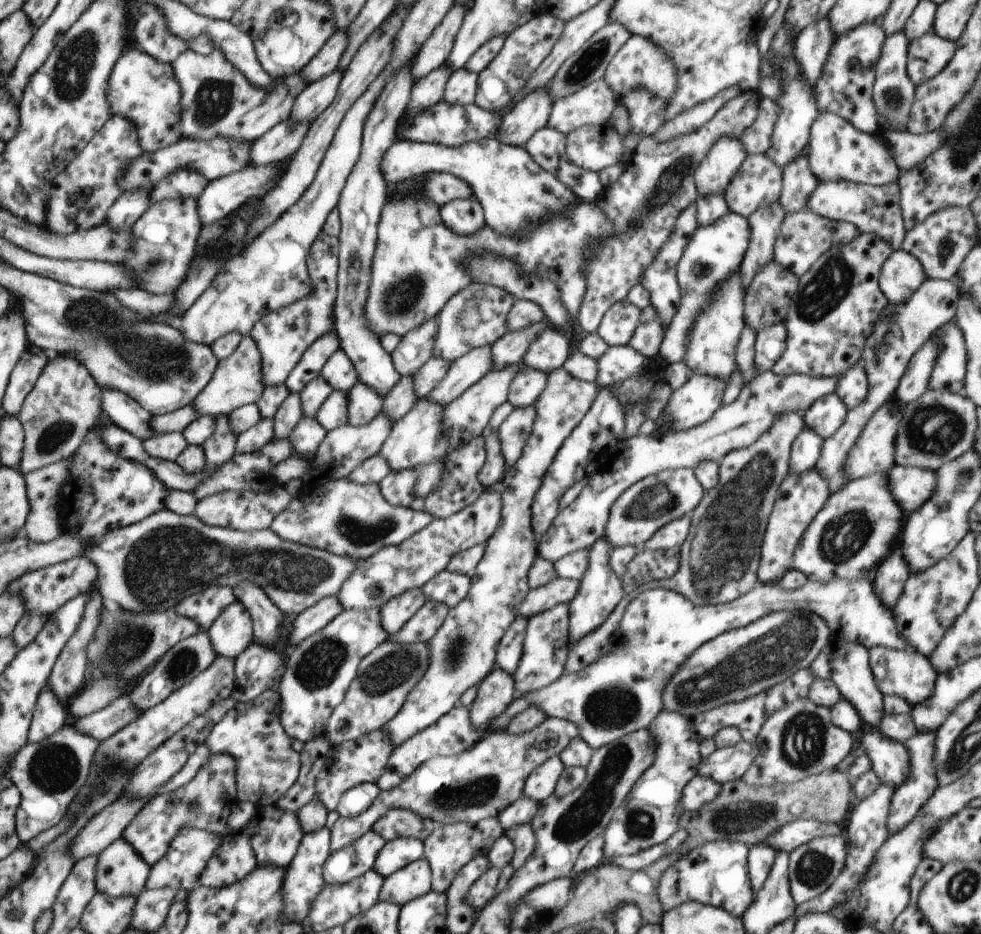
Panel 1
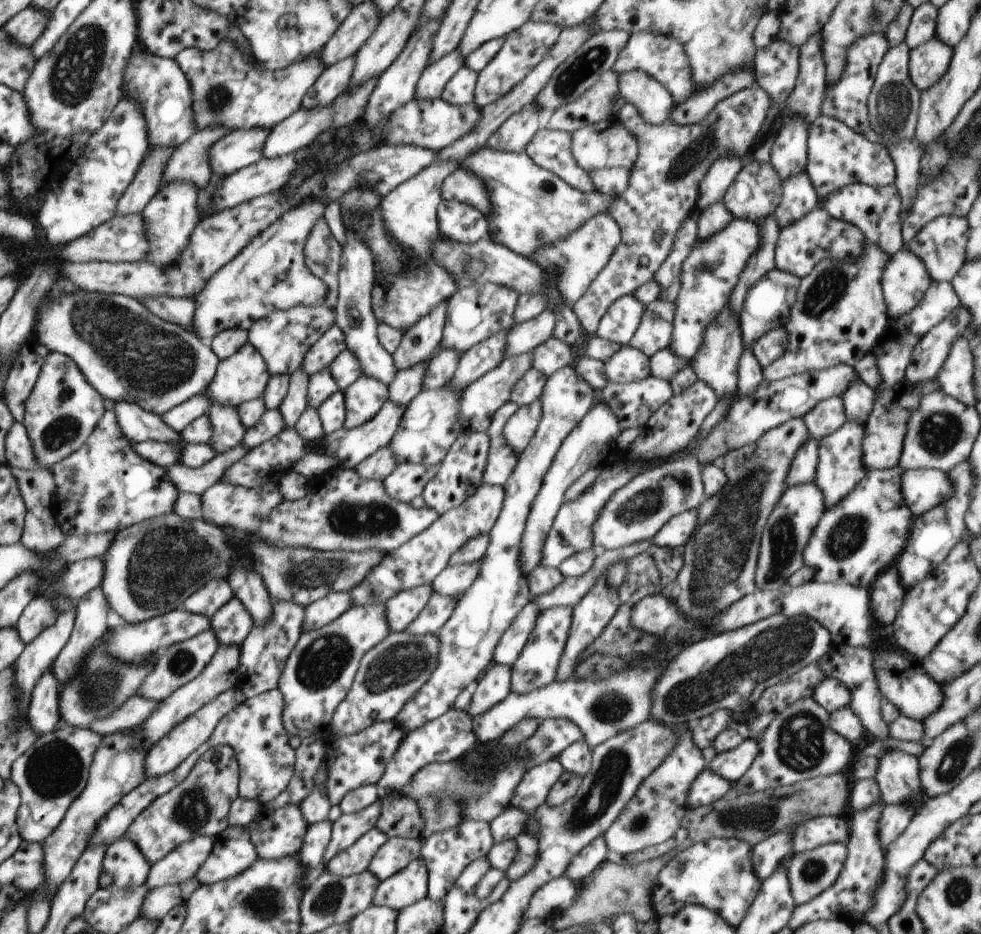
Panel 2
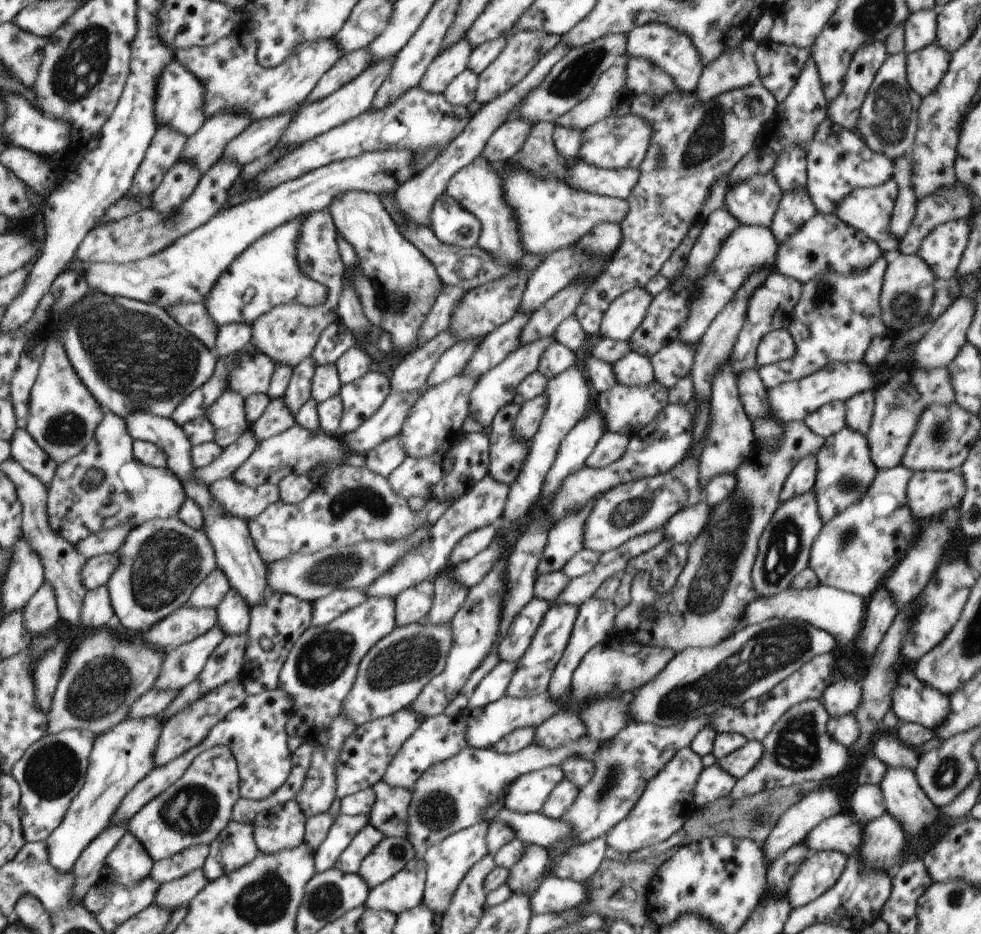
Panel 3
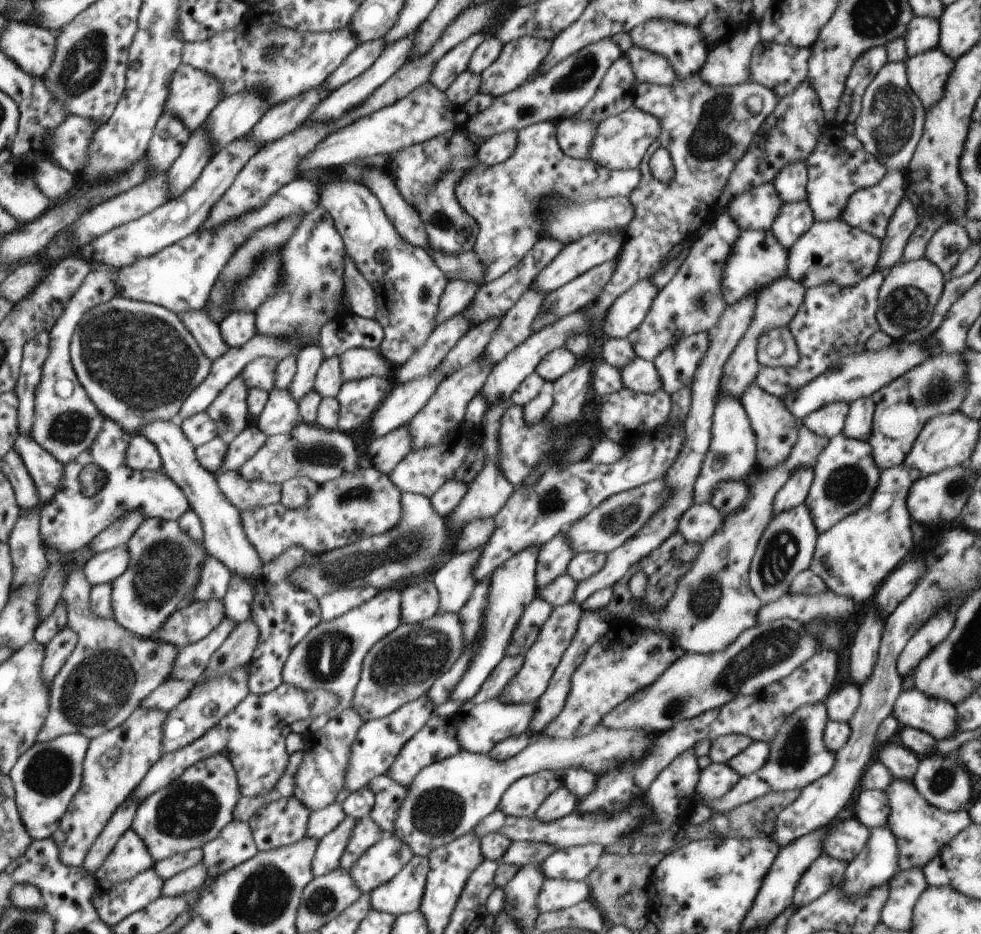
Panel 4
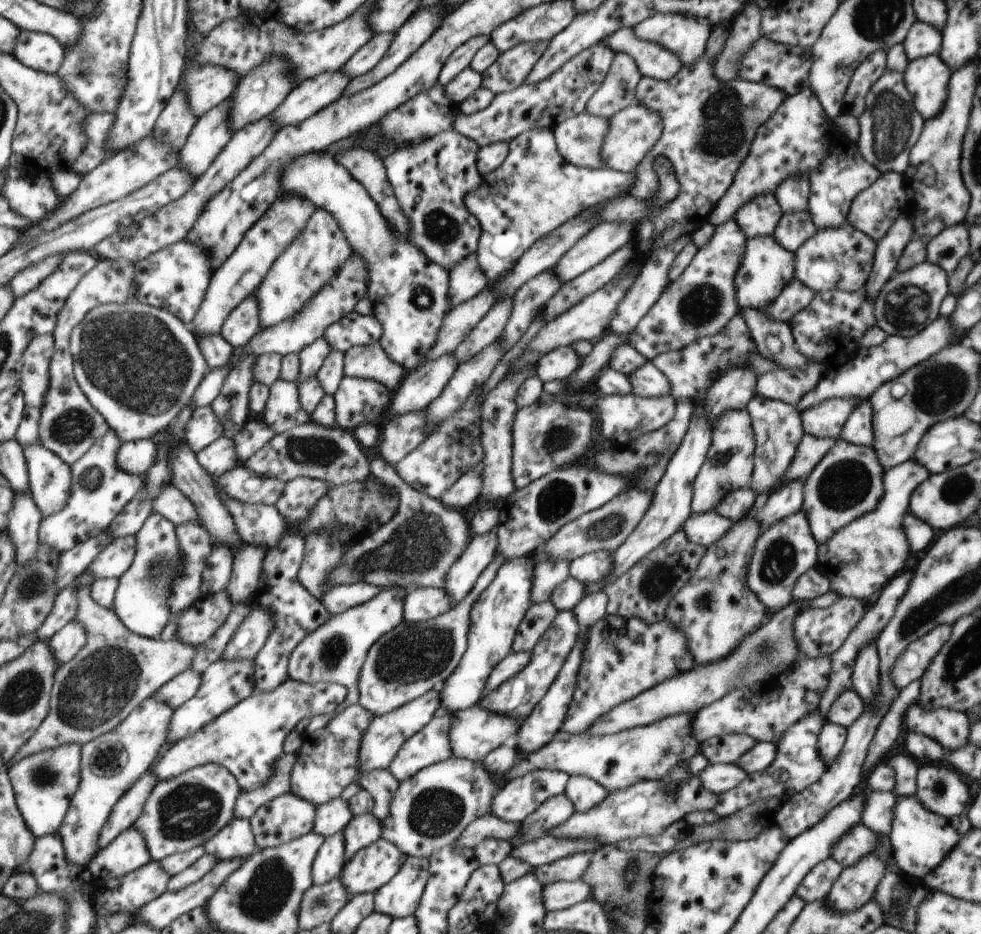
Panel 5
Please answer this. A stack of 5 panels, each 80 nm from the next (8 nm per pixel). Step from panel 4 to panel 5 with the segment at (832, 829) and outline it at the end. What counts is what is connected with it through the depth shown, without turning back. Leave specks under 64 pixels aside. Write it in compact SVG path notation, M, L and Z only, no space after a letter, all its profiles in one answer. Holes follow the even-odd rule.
M860 823L851 827L833 846L831 857L844 868L851 867L873 853L878 842L879 834Z

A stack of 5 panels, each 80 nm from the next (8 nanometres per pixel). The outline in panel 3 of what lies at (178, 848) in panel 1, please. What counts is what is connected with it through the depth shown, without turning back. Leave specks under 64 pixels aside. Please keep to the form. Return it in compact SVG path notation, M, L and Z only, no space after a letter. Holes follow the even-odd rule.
M196 844L196 846L186 848L175 856L154 862L149 876L160 885L171 883L194 870L203 869L210 851L211 846L208 844Z

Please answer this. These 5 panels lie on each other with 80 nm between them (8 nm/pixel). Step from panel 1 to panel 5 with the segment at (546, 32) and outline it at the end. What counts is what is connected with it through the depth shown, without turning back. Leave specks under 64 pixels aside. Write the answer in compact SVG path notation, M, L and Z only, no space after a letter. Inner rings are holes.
M549 41L520 43L500 53L496 62L481 74L481 86L489 88L495 95L517 89L548 45Z

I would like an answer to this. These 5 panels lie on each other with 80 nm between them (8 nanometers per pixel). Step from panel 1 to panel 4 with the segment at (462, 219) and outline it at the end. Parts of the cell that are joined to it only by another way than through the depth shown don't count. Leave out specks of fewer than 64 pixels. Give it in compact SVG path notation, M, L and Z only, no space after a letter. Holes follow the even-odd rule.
M454 131L435 136L426 143L415 144L391 154L394 182L402 198L418 212L427 238L427 246L447 255L468 253L475 247L479 231L476 219L458 202L455 188L461 178L477 163L477 144L466 132Z

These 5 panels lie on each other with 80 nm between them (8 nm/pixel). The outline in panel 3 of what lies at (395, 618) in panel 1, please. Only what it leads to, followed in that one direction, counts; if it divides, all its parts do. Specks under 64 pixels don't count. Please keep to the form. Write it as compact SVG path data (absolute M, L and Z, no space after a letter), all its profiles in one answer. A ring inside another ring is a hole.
M428 580L400 592L400 595L394 598L396 627L421 623L432 608L434 594L435 585Z

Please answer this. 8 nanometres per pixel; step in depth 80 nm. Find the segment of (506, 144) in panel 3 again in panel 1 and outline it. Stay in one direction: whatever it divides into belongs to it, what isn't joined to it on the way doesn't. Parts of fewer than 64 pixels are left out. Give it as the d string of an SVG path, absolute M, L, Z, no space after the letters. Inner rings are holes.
M547 88L524 96L502 119L502 124L492 139L511 146L522 146L542 128L547 127L554 104Z

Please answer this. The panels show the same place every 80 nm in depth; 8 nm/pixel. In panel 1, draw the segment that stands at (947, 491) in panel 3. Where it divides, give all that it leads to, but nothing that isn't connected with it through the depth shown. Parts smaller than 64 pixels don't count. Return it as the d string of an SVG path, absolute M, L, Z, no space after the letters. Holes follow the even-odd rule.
M895 465L886 470L890 492L905 514L918 510L936 488L936 471Z

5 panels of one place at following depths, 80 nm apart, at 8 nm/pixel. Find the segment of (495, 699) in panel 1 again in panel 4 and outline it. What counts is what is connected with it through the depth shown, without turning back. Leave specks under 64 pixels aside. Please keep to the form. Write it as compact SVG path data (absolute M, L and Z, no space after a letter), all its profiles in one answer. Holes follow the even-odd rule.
M506 655L491 675L483 682L476 696L471 700L474 704L483 703L498 698L503 688L516 676L516 673L522 668L525 661L524 655L508 656Z

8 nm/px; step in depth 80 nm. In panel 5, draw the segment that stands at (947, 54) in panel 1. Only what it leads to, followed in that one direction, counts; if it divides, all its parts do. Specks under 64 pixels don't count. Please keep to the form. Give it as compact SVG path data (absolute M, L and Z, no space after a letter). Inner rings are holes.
M938 55L925 56L907 64L903 72L904 84L924 122L944 108L951 74L948 65Z

